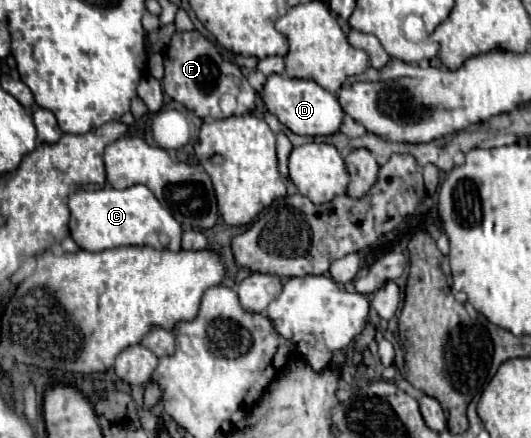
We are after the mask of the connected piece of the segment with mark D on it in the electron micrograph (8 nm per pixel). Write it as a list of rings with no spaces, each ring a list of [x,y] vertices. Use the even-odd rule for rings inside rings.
[[[270,75],[264,85],[264,103],[268,111],[274,113],[296,135],[326,137],[338,133],[344,119],[344,109],[340,107],[336,95],[332,95],[312,79],[290,79],[284,75]]]

